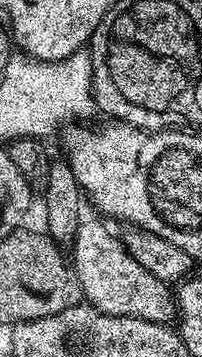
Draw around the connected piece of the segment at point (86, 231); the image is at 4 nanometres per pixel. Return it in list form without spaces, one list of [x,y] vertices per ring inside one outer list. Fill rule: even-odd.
[[[88,217],[81,222],[74,244],[74,270],[79,277],[83,298],[107,315],[171,324],[178,315],[173,288],[158,281],[150,269],[142,269],[142,265],[124,248],[123,238],[115,235],[103,218],[95,218]]]

